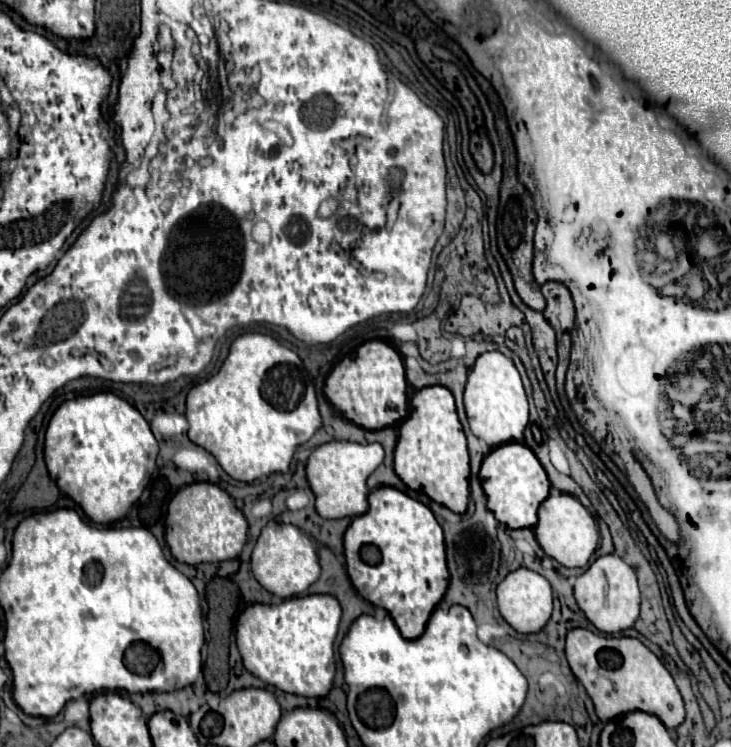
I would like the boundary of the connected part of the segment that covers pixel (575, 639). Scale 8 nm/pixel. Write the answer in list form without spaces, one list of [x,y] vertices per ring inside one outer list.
[[[573,628],[567,634],[565,652],[575,678],[585,686],[601,722],[641,710],[655,714],[669,730],[683,724],[685,702],[675,686],[673,676],[663,666],[663,662],[637,638],[611,638],[583,628]]]

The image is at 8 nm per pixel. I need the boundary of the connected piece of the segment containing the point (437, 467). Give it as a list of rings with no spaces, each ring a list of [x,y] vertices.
[[[429,386],[415,392],[411,412],[399,430],[395,448],[395,472],[413,490],[425,492],[433,502],[465,514],[469,504],[469,452],[463,426],[457,416],[455,398],[443,386]]]

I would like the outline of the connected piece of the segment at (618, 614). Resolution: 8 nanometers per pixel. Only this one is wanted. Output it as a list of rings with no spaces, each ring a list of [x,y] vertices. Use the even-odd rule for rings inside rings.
[[[609,554],[597,558],[589,570],[585,570],[575,584],[575,600],[585,612],[587,620],[601,632],[615,634],[633,628],[639,618],[639,584],[633,568],[625,564],[619,556]]]

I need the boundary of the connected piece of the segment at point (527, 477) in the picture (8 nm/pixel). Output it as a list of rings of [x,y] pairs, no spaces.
[[[509,442],[493,448],[483,460],[479,476],[487,494],[487,506],[499,522],[507,528],[533,528],[537,524],[537,508],[549,496],[551,482],[547,480],[547,472],[543,472],[537,456],[525,444]]]

